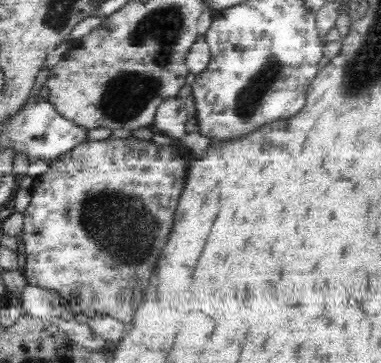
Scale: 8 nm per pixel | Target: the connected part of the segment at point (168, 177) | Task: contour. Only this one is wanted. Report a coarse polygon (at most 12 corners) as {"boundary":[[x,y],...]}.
{"boundary":[[119,137],[48,162],[32,288],[130,327],[185,185]]}

